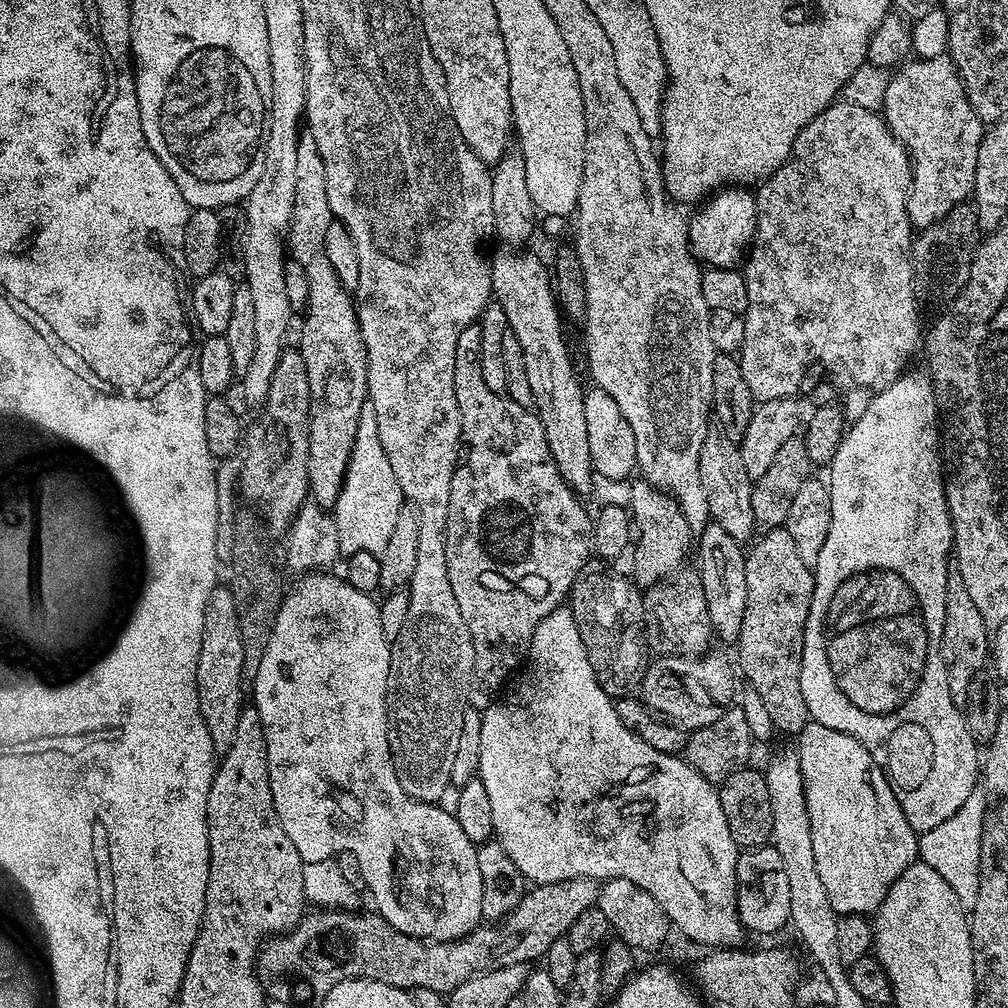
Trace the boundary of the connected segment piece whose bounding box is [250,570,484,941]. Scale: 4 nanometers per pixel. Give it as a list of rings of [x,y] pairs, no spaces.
[[[317,570],[301,575],[300,580],[292,589],[283,593],[280,609],[270,634],[270,642],[262,654],[262,662],[258,666],[258,674],[250,684],[250,696],[254,701],[256,712],[260,715],[262,730],[266,734],[266,754],[270,770],[270,786],[274,798],[274,810],[278,814],[278,822],[282,822],[282,830],[286,830],[286,838],[294,842],[294,850],[298,850],[305,864],[331,860],[341,852],[354,854],[358,862],[362,862],[362,878],[366,892],[372,895],[376,903],[375,911],[394,930],[402,930],[402,934],[410,934],[419,940],[461,940],[464,936],[481,927],[482,914],[482,874],[478,874],[477,845],[462,834],[462,826],[458,826],[455,815],[443,812],[436,804],[423,804],[411,800],[402,790],[402,782],[398,782],[398,774],[394,770],[394,762],[390,754],[388,741],[388,698],[390,695],[390,662],[392,661],[392,645],[382,632],[379,618],[380,604],[367,592],[354,590],[343,575],[331,576],[328,570]]]

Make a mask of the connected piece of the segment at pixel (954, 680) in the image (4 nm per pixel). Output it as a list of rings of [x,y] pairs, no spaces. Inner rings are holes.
[[[952,570],[948,574],[946,586],[946,622],[942,626],[940,639],[942,662],[946,666],[950,694],[954,702],[960,706],[967,701],[970,682],[981,675],[980,672],[990,660],[990,629],[982,622],[982,614],[978,614],[978,606],[970,599],[970,593],[962,582],[959,572]]]

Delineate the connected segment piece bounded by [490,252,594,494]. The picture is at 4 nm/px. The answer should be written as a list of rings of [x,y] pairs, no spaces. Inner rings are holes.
[[[500,252],[490,260],[492,269],[492,295],[495,303],[506,310],[508,330],[518,338],[522,345],[522,358],[526,358],[526,378],[530,381],[530,390],[534,390],[534,409],[539,416],[542,426],[546,430],[546,442],[562,478],[573,492],[585,494],[592,488],[594,469],[590,458],[590,437],[586,430],[586,406],[584,405],[585,389],[580,388],[580,380],[576,377],[576,370],[572,366],[572,358],[568,354],[568,340],[564,337],[562,311],[556,297],[554,281],[549,269],[540,265],[536,256],[523,256],[520,252]]]

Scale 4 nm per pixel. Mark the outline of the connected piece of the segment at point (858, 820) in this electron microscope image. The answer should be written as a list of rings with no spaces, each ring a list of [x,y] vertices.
[[[809,719],[798,737],[800,769],[804,779],[806,810],[810,814],[810,839],[814,842],[814,866],[818,866],[818,878],[826,886],[830,905],[840,916],[868,916],[880,908],[890,886],[902,870],[918,860],[918,832],[906,822],[898,798],[884,777],[884,771],[874,762],[870,750],[848,732],[830,730],[817,720]]]

